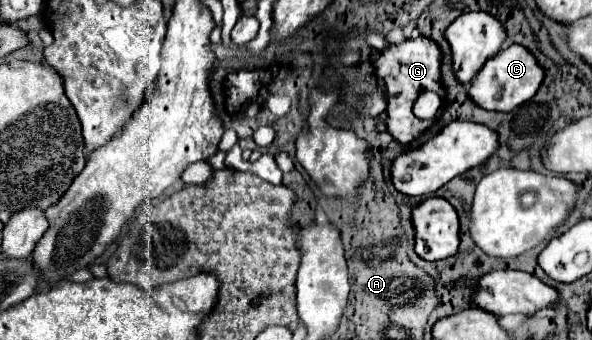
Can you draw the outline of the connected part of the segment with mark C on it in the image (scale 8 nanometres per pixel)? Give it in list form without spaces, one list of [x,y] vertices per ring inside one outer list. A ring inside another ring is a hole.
[[[511,44],[509,48],[501,50],[497,56],[489,58],[489,62],[481,68],[477,78],[471,82],[469,96],[485,110],[497,110],[497,112],[511,112],[519,104],[531,100],[535,92],[539,90],[541,82],[545,78],[545,68],[537,62],[537,58],[521,44]],[[497,86],[503,86],[503,96],[497,98]]]

